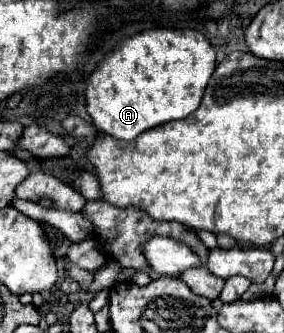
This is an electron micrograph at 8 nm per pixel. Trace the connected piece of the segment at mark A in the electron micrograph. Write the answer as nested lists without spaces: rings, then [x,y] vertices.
[[[158,27],[126,38],[92,72],[86,84],[86,110],[96,128],[132,142],[142,132],[192,114],[216,68],[216,52],[202,32]]]

